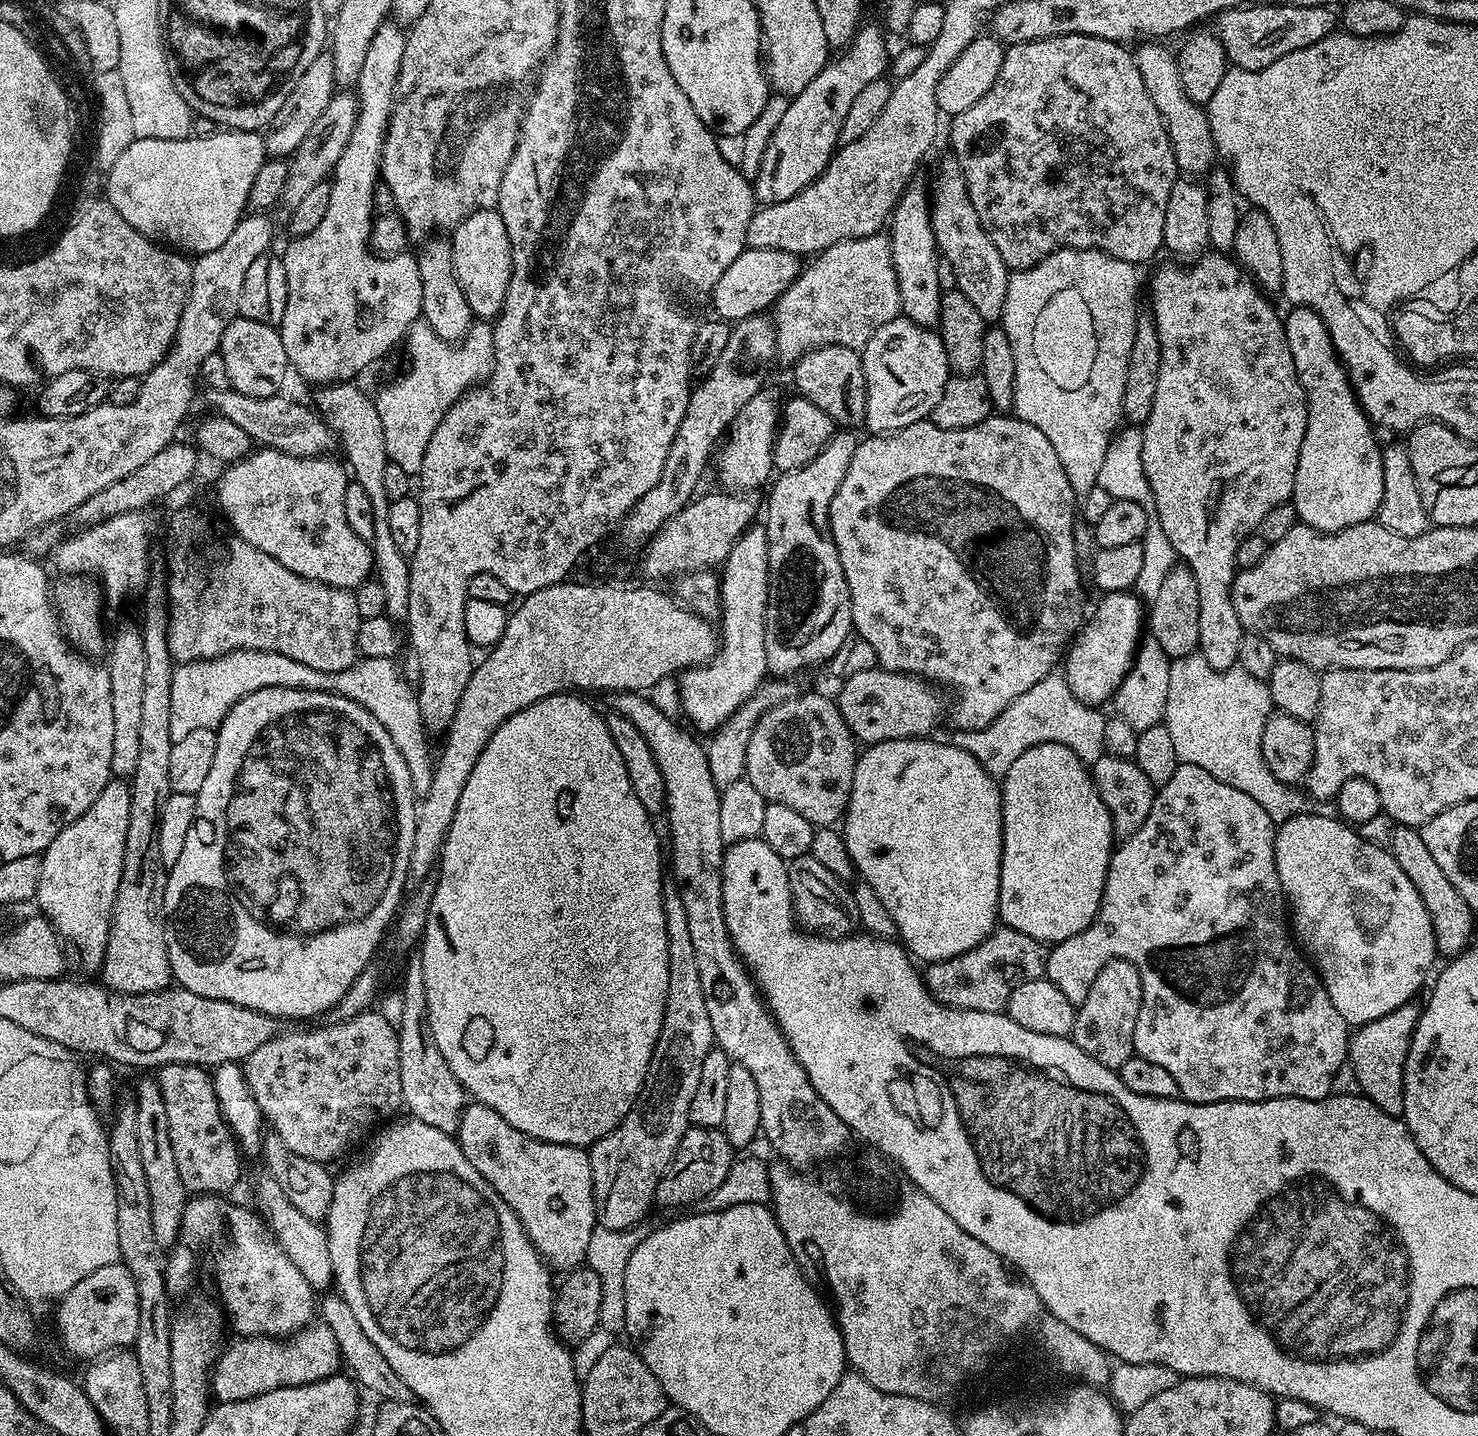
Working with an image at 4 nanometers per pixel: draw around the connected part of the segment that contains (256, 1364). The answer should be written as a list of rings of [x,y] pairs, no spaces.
[[[312,1322],[291,1333],[287,1338],[276,1334],[248,1334],[232,1344],[222,1356],[223,1364],[214,1368],[214,1378],[230,1385],[229,1399],[249,1400],[279,1388],[297,1388],[337,1375],[342,1368],[338,1338],[323,1322]]]

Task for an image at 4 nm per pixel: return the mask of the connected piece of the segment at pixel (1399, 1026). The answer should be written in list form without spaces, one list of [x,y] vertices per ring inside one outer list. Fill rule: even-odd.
[[[1419,1003],[1402,1004],[1382,1018],[1359,1025],[1348,1041],[1347,1063],[1356,1075],[1357,1089],[1374,1106],[1397,1118],[1404,1114],[1404,1067],[1421,1011]]]

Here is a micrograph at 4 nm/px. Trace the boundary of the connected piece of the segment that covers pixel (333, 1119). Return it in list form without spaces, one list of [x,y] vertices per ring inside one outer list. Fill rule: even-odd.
[[[367,1010],[360,1012],[357,1016],[349,1020],[328,1022],[325,1028],[312,1028],[309,1032],[286,1033],[287,1031],[285,1031],[283,1034],[275,1034],[268,1040],[263,1040],[261,1044],[257,1045],[243,1061],[242,1067],[245,1082],[248,1083],[249,1090],[252,1092],[252,1098],[257,1103],[257,1106],[259,1106],[267,1127],[269,1129],[272,1127],[276,1131],[273,1132],[275,1139],[280,1140],[294,1154],[298,1154],[302,1158],[310,1158],[314,1162],[325,1166],[331,1165],[331,1160],[336,1160],[343,1152],[350,1151],[368,1131],[371,1133],[381,1122],[395,1117],[397,1115],[397,1113],[395,1114],[396,1111],[401,1111],[404,1095],[402,1094],[402,1074],[400,1073],[400,1037],[390,1022],[384,1017],[383,1011],[374,1011]]]

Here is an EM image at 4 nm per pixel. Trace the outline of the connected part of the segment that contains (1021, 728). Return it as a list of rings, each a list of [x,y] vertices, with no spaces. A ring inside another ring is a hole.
[[[1053,674],[1020,694],[994,722],[977,732],[960,732],[954,742],[996,778],[1003,777],[1026,750],[1042,744],[1064,745],[1085,764],[1093,764],[1104,752],[1102,732],[1106,718],[1099,712],[1075,699],[1067,681],[1061,675]]]

